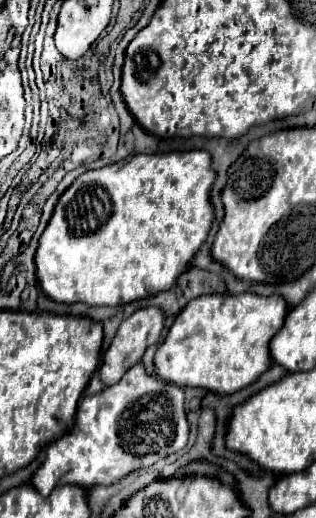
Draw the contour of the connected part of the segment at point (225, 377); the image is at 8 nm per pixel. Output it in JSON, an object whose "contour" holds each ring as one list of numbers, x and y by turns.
{"contour":[[206,294,190,300,176,316,166,340,154,356,154,370,164,382,180,388,206,388,214,394,234,394,270,368,270,340,282,328,288,306,282,296]]}

